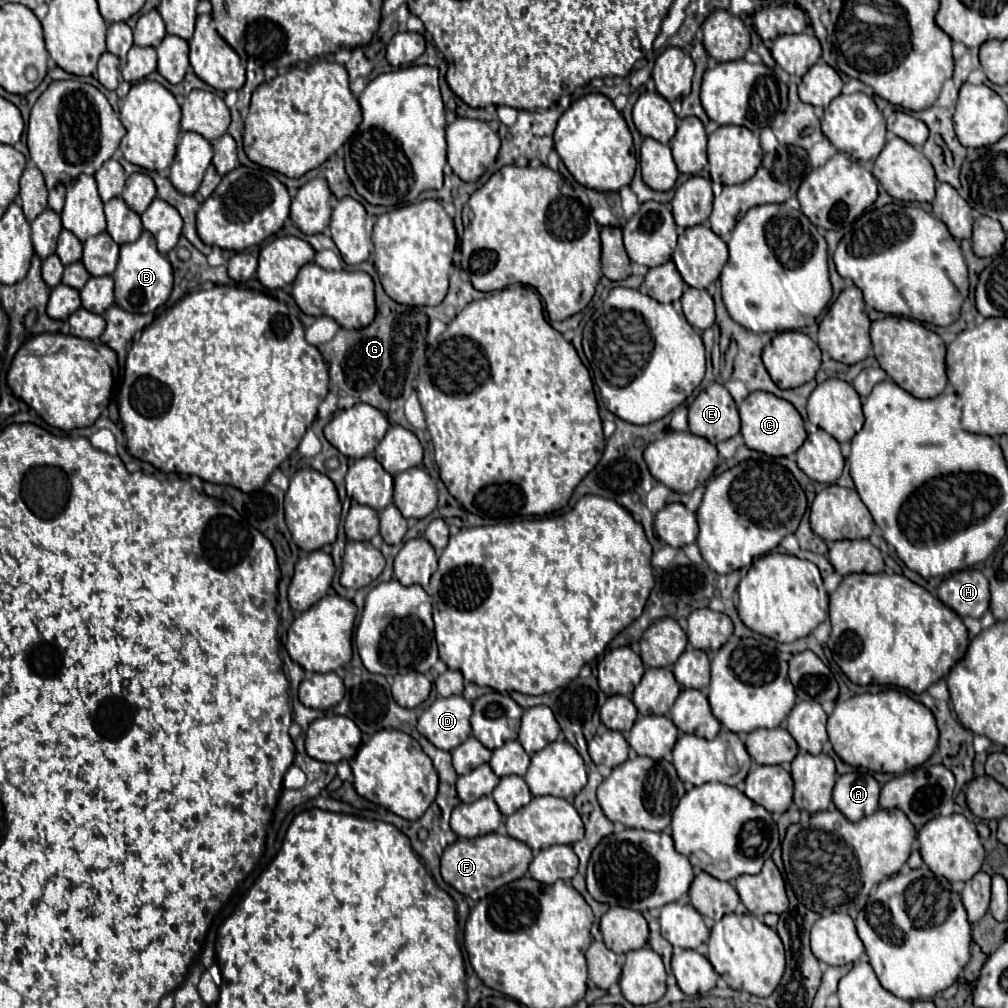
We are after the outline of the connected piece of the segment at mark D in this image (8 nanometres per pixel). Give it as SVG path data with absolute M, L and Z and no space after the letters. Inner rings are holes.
M461 695L439 697L427 707L417 723L417 731L437 749L451 751L471 735L471 703Z

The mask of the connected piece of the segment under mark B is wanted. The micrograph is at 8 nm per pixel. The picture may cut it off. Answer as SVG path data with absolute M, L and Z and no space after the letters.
M143 231L141 237L133 243L121 245L119 263L113 271L115 279L115 301L129 313L153 313L163 305L173 289L173 267L165 255L157 251L155 237L149 231Z

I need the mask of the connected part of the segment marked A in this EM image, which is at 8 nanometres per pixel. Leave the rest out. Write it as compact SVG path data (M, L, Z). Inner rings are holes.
M845 773L833 787L833 803L849 821L859 821L879 809L879 791L871 773Z

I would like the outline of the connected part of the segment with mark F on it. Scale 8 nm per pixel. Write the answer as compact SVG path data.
M487 833L475 839L457 839L453 845L447 845L445 853L441 855L441 875L459 893L471 897L473 901L479 901L501 885L525 877L531 861L533 853L523 841L517 841L509 835Z

